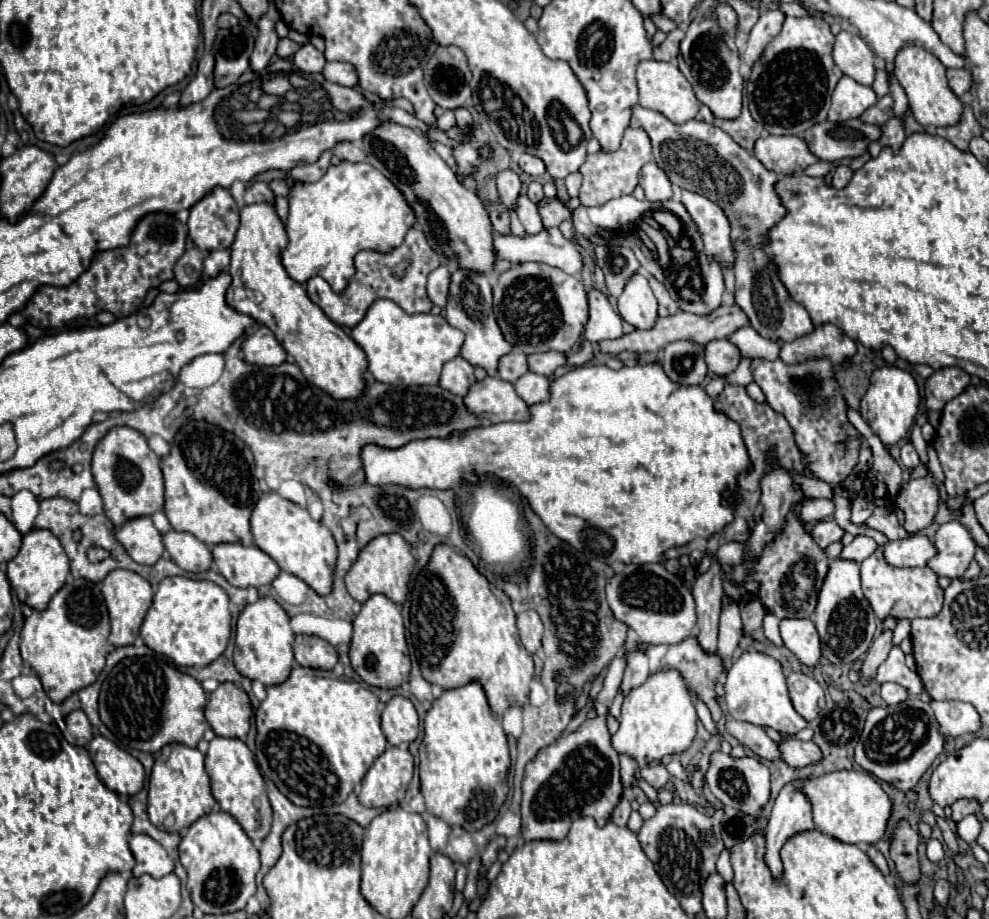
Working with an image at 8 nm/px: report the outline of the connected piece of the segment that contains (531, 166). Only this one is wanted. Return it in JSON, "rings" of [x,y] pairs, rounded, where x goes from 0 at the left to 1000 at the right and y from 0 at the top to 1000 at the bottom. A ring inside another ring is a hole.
{"rings":[[[529,168],[529,170],[525,172],[525,181],[527,181],[529,187],[533,187],[533,189],[537,189],[537,192],[547,192],[547,189],[551,189],[551,178],[547,176],[547,172],[543,172],[543,170],[539,170],[539,168]]]}

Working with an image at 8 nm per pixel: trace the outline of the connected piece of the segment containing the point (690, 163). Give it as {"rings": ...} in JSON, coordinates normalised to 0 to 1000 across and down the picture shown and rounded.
{"rings":[[[640,115],[638,139],[650,139],[660,157],[660,172],[672,185],[676,196],[691,205],[715,213],[729,224],[739,244],[739,263],[743,274],[743,329],[757,344],[759,355],[774,368],[788,368],[788,372],[800,372],[810,363],[822,359],[822,350],[812,331],[804,329],[792,307],[788,305],[786,287],[771,272],[778,263],[778,250],[786,246],[796,229],[784,209],[786,192],[769,176],[741,155],[729,139],[715,133],[697,131],[691,137],[676,133],[670,124]]]}

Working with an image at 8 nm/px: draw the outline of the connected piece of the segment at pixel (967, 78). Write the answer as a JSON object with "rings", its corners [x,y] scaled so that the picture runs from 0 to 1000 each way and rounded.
{"rings":[[[978,74],[958,76],[958,87],[960,87],[960,96],[964,98],[966,104],[974,104],[982,94],[982,81]]]}

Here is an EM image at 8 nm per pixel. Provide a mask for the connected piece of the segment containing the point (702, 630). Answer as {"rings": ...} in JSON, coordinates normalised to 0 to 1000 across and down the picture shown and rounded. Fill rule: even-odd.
{"rings":[[[721,607],[719,618],[705,629],[701,635],[701,651],[705,655],[705,681],[707,681],[707,703],[721,712],[725,709],[725,681],[727,681],[727,666],[729,666],[729,616]]]}

